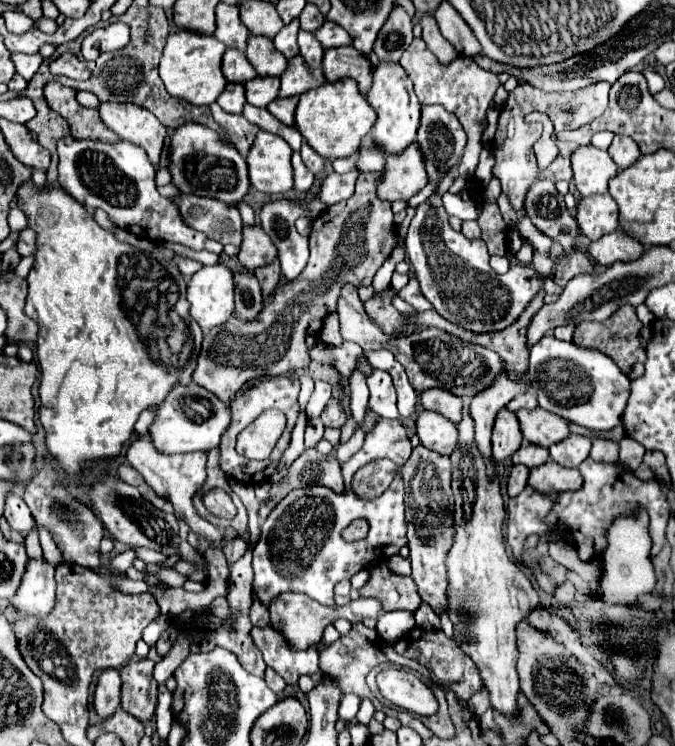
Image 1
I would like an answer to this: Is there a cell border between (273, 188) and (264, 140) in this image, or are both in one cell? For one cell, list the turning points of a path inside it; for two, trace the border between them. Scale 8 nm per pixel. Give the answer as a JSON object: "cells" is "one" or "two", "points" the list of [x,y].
{"cells":"one","points":[[277,184]]}

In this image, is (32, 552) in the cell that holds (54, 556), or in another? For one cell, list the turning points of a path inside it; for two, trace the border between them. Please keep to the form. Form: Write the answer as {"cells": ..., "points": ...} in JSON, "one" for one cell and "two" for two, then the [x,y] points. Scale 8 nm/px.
{"cells":"two","points":[[38,530],[38,534],[40,535],[40,544],[42,545],[42,550],[44,551],[43,559]]}

